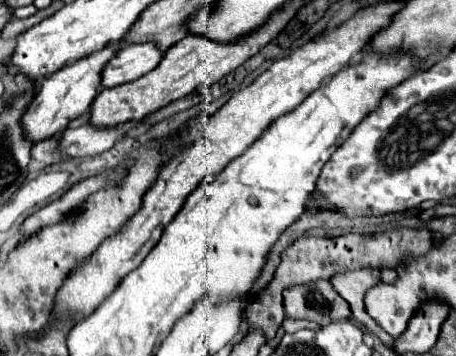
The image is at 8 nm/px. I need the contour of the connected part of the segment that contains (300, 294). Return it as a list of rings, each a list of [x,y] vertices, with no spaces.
[[[327,279],[289,287],[285,289],[283,297],[287,317],[309,319],[319,325],[329,325],[331,321],[351,317],[347,301],[337,291],[333,291]]]

